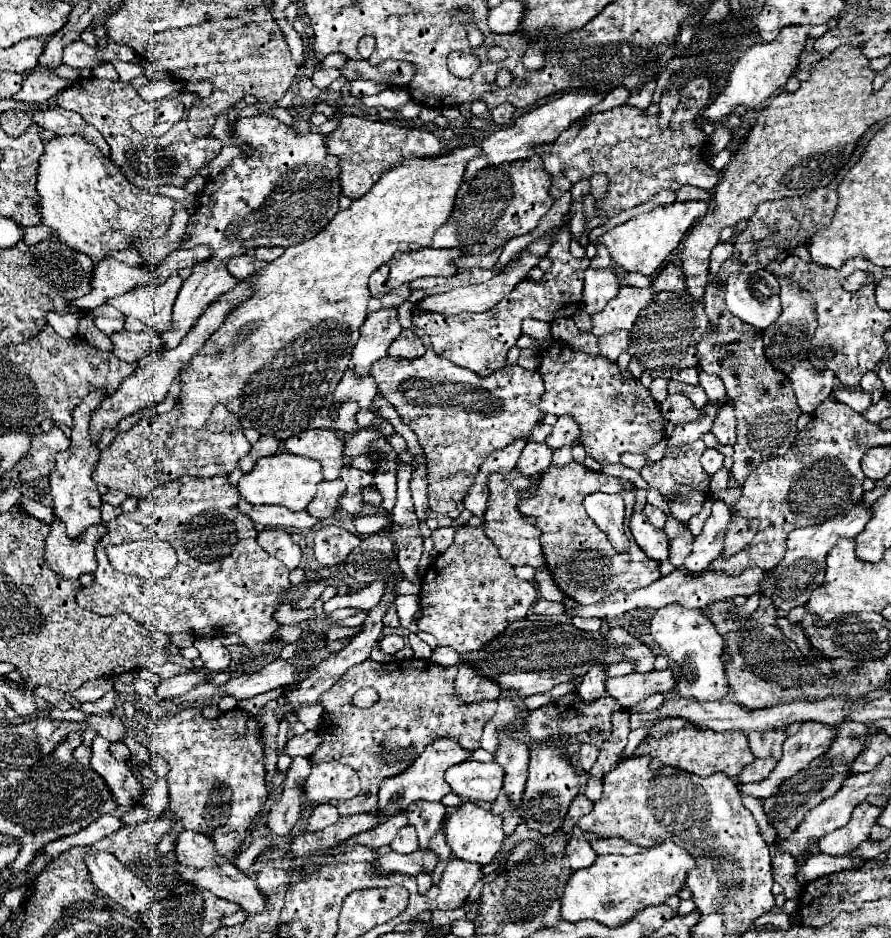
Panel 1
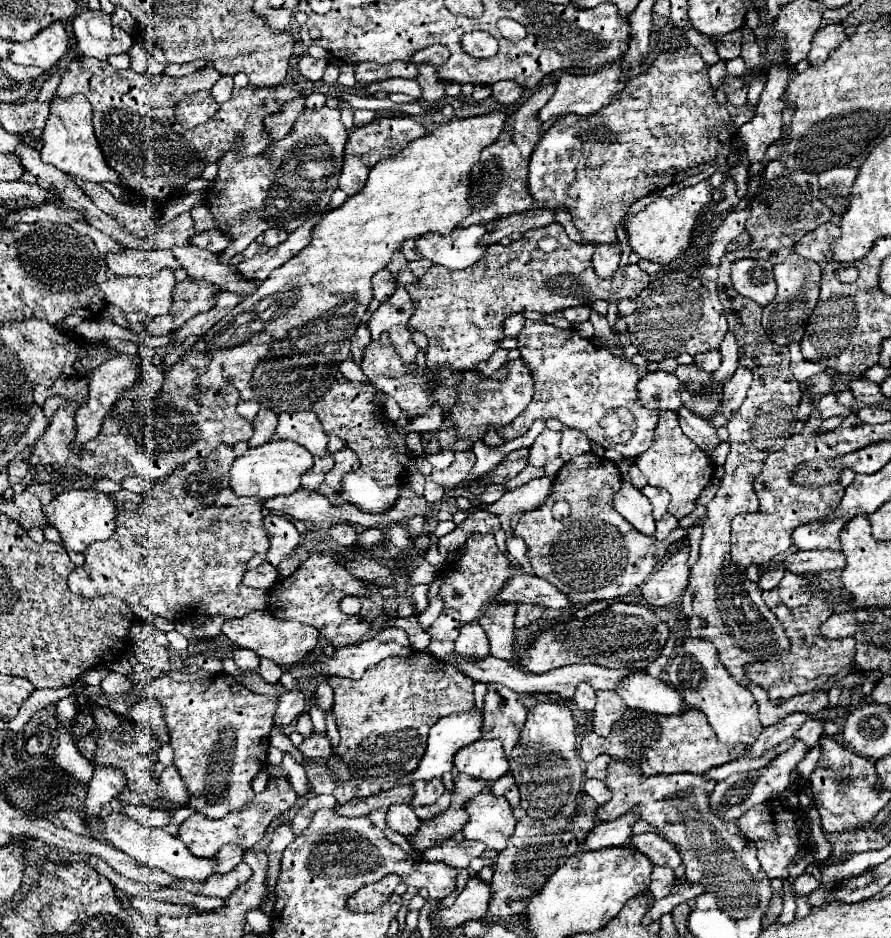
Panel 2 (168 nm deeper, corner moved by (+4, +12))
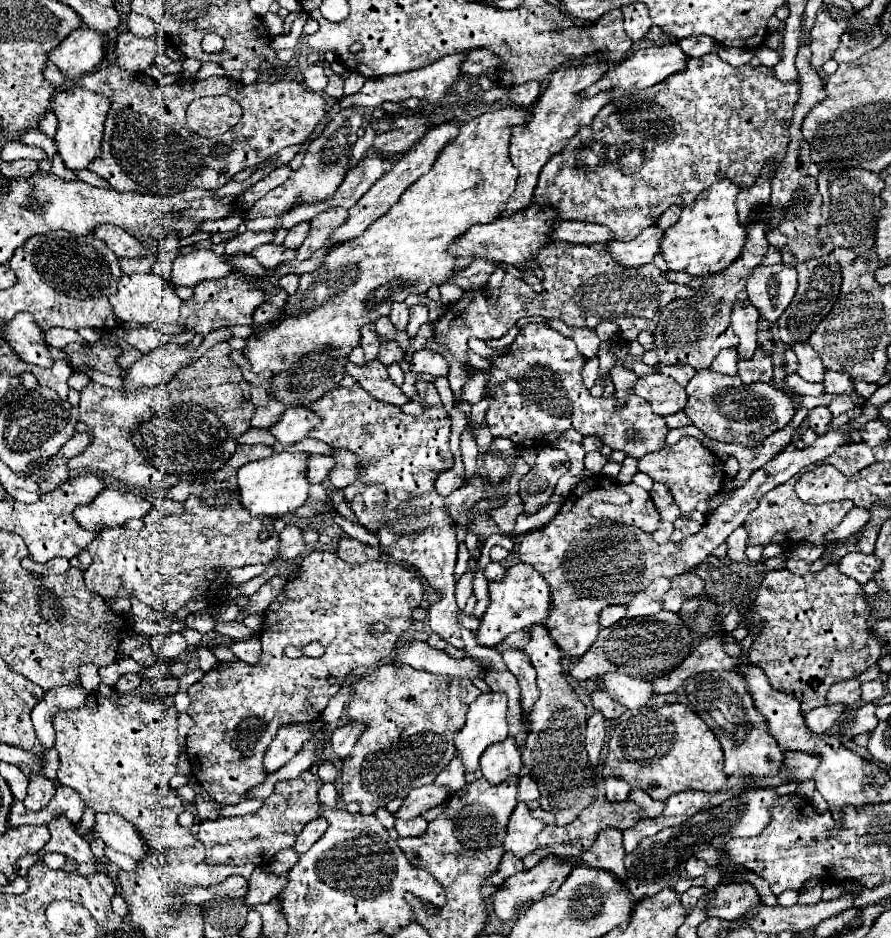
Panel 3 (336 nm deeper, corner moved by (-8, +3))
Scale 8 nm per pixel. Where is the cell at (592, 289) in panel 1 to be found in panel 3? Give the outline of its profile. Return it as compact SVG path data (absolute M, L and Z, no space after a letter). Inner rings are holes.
M648 227L644 229L636 239L624 243L624 241L606 241L602 243L604 249L612 255L616 265L624 269L634 269L640 265L646 265L652 261L652 257L660 251L660 239L662 239L660 227Z

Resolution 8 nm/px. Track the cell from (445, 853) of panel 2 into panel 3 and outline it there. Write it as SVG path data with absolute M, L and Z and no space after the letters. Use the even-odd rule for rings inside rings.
M504 853L502 855L502 861L500 861L500 865L498 865L498 869L496 869L496 873L494 875L490 875L490 877L486 877L486 885L500 885L500 883L504 883L510 875L514 875L514 873L518 873L518 871L522 871L522 861L518 859L518 857L514 857L512 853Z

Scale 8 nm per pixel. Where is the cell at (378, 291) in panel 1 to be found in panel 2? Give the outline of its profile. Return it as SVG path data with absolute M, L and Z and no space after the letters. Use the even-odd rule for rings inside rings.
M380 270L372 278L372 286L374 286L374 298L378 302L384 302L384 300L388 300L394 294L396 280L394 280L394 276L388 270Z

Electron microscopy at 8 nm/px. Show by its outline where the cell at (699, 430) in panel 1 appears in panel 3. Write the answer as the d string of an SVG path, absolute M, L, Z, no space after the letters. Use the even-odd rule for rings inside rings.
M746 291L736 295L734 309L732 309L732 327L738 335L738 355L742 359L750 359L756 349L756 321L758 321L758 309L748 301Z

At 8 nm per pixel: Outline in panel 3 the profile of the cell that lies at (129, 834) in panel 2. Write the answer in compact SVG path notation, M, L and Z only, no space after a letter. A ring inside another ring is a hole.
M96 813L96 829L102 841L114 851L128 855L134 861L148 857L148 845L144 845L144 837L140 837L136 827L130 821L124 821L124 817L116 813Z

